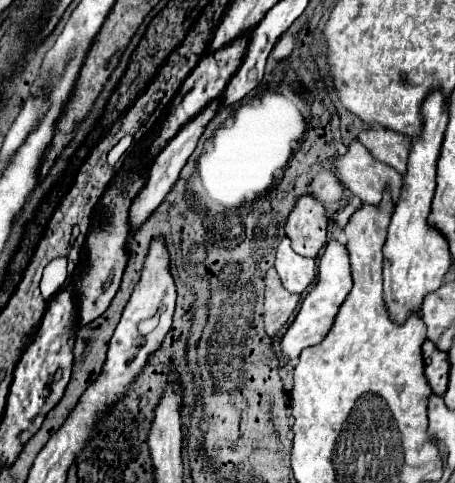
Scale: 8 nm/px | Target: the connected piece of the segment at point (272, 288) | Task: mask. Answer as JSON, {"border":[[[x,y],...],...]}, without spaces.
{"border":[[[270,269],[266,275],[266,307],[264,307],[264,323],[268,337],[276,337],[280,329],[286,325],[290,315],[296,311],[300,303],[300,295],[290,293],[282,287],[276,269]]]}

